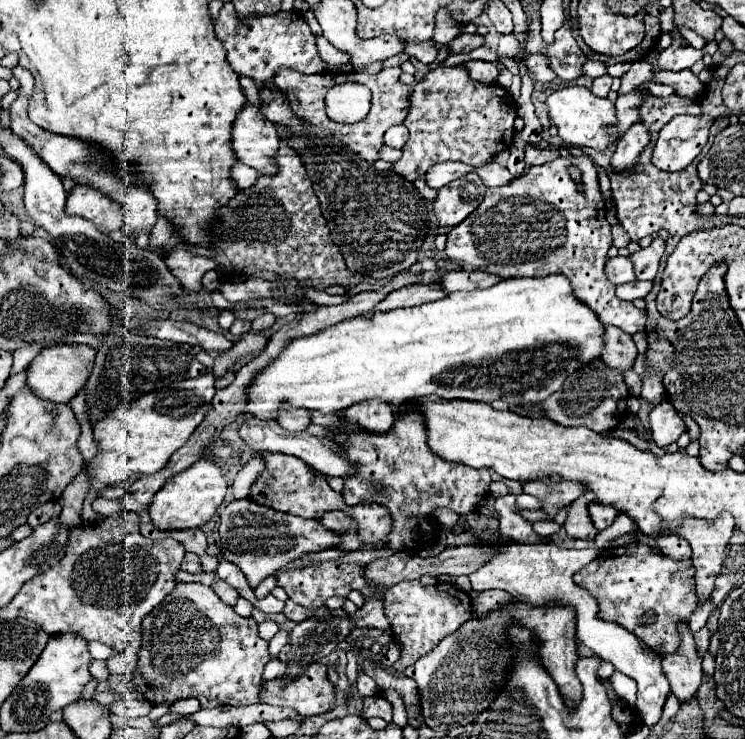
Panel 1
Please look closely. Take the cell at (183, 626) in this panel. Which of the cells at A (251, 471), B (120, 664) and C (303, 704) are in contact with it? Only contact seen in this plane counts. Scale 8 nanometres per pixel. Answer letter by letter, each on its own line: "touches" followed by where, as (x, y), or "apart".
A: apart
B: touches (137, 662)
C: touches (258, 693)

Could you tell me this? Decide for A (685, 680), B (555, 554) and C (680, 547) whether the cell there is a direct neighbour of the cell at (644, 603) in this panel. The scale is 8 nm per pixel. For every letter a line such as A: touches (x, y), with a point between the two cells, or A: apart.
A: touches (678, 637)
B: touches (604, 618)
C: touches (673, 557)

